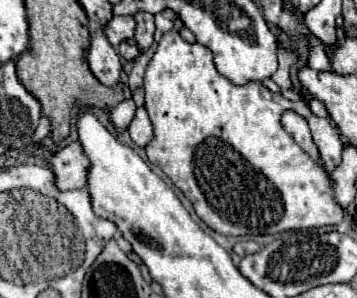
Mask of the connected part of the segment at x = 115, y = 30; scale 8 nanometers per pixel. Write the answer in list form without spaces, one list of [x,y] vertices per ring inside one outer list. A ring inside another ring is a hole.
[[[113,16],[105,26],[101,26],[101,32],[105,34],[107,42],[113,48],[117,48],[123,40],[133,38],[133,32],[135,32],[133,16]]]

